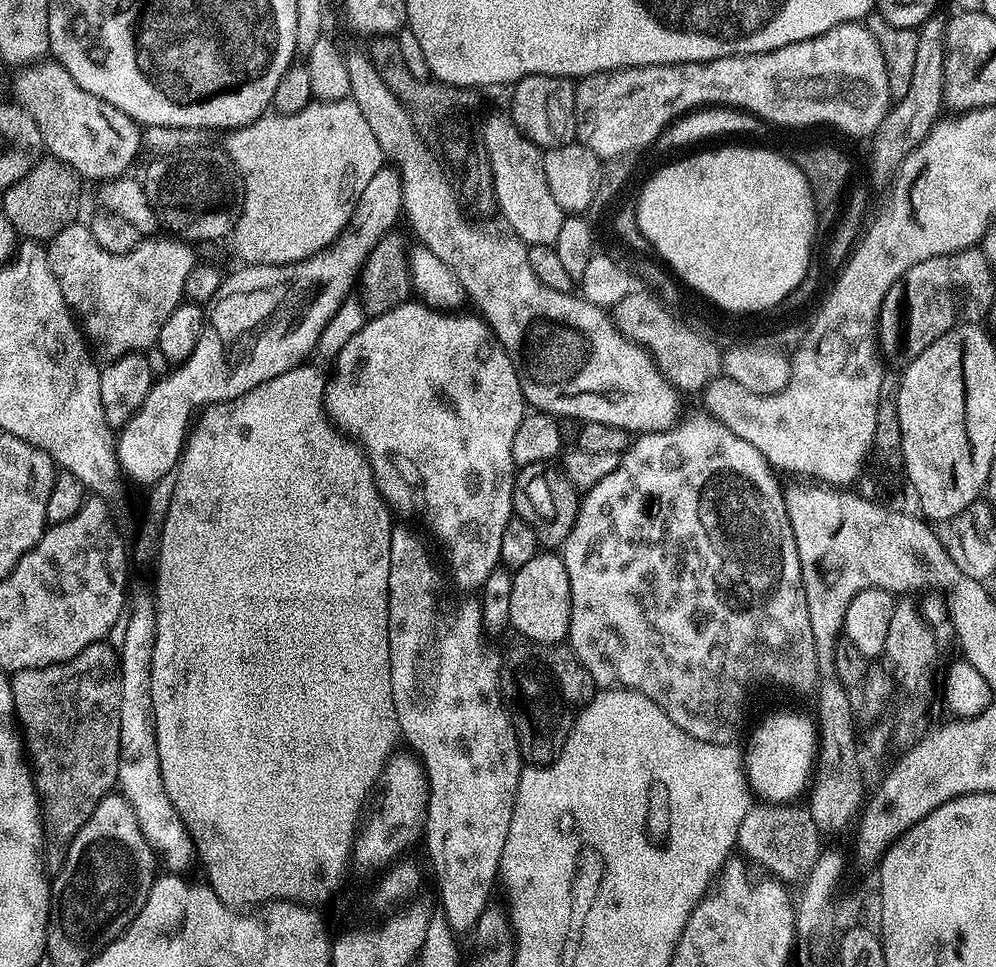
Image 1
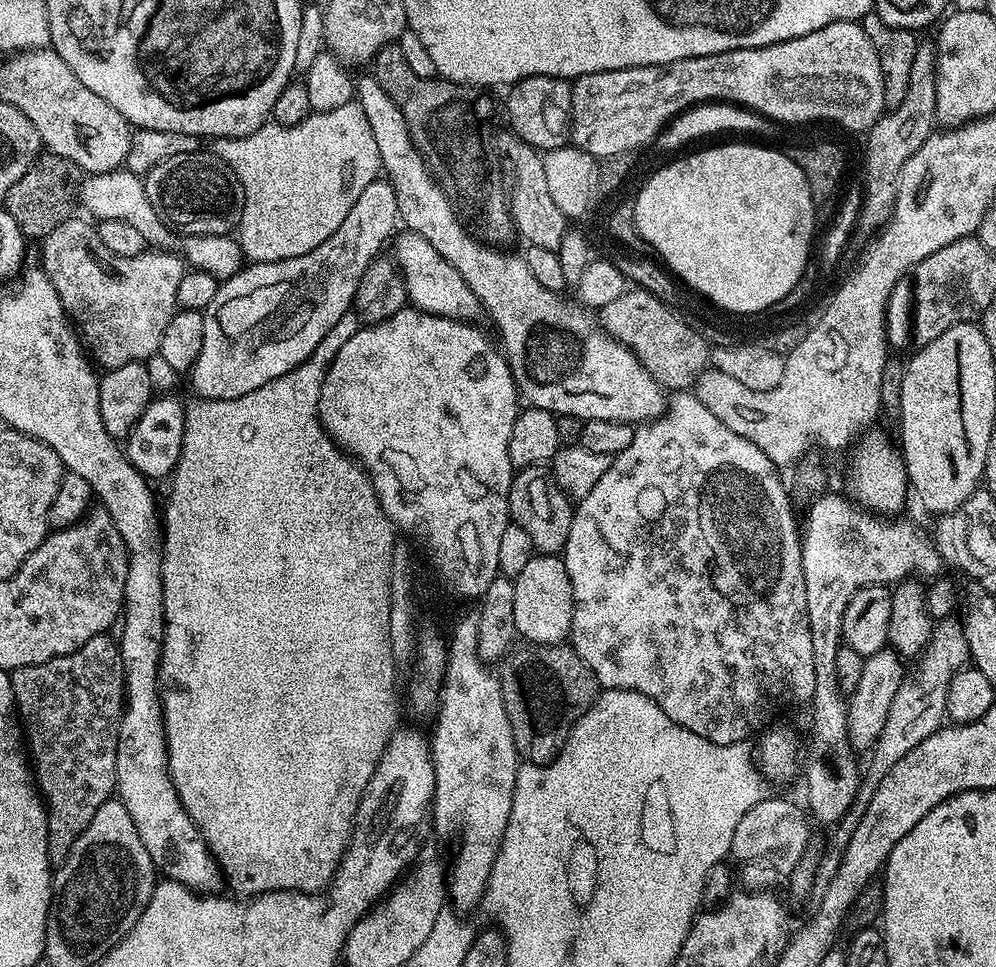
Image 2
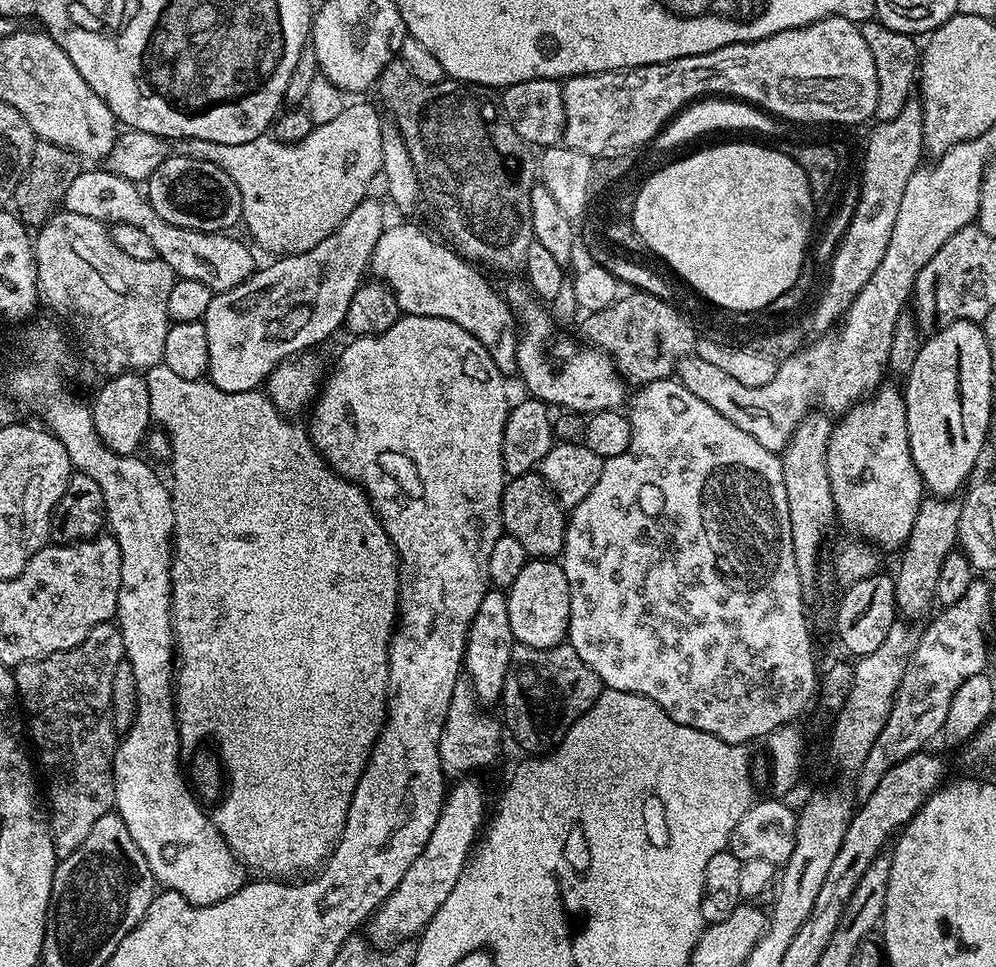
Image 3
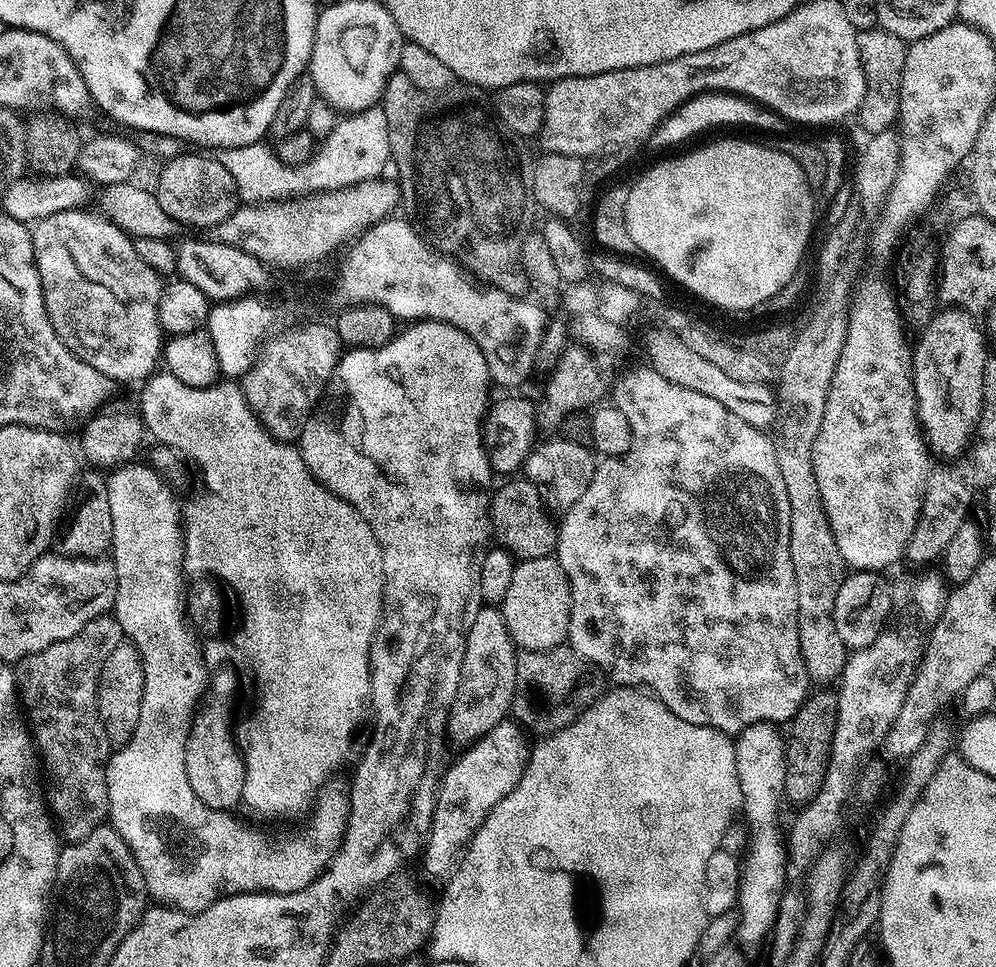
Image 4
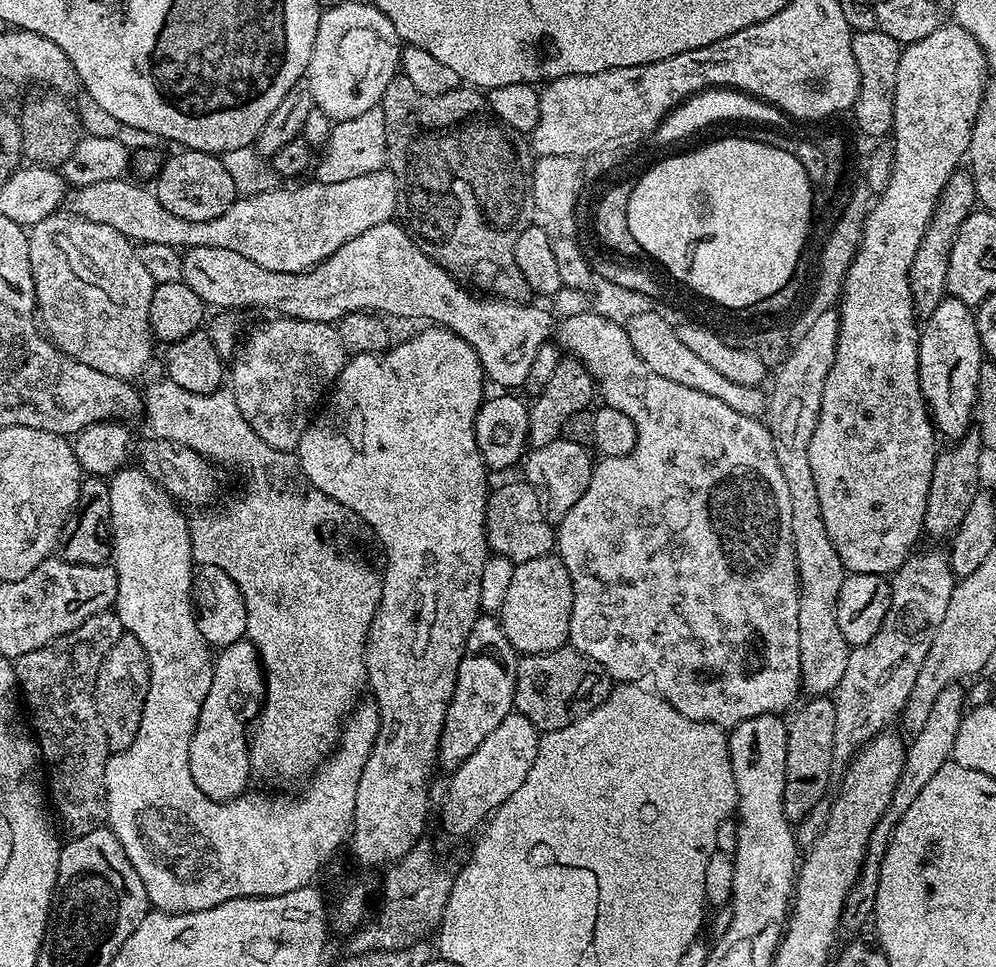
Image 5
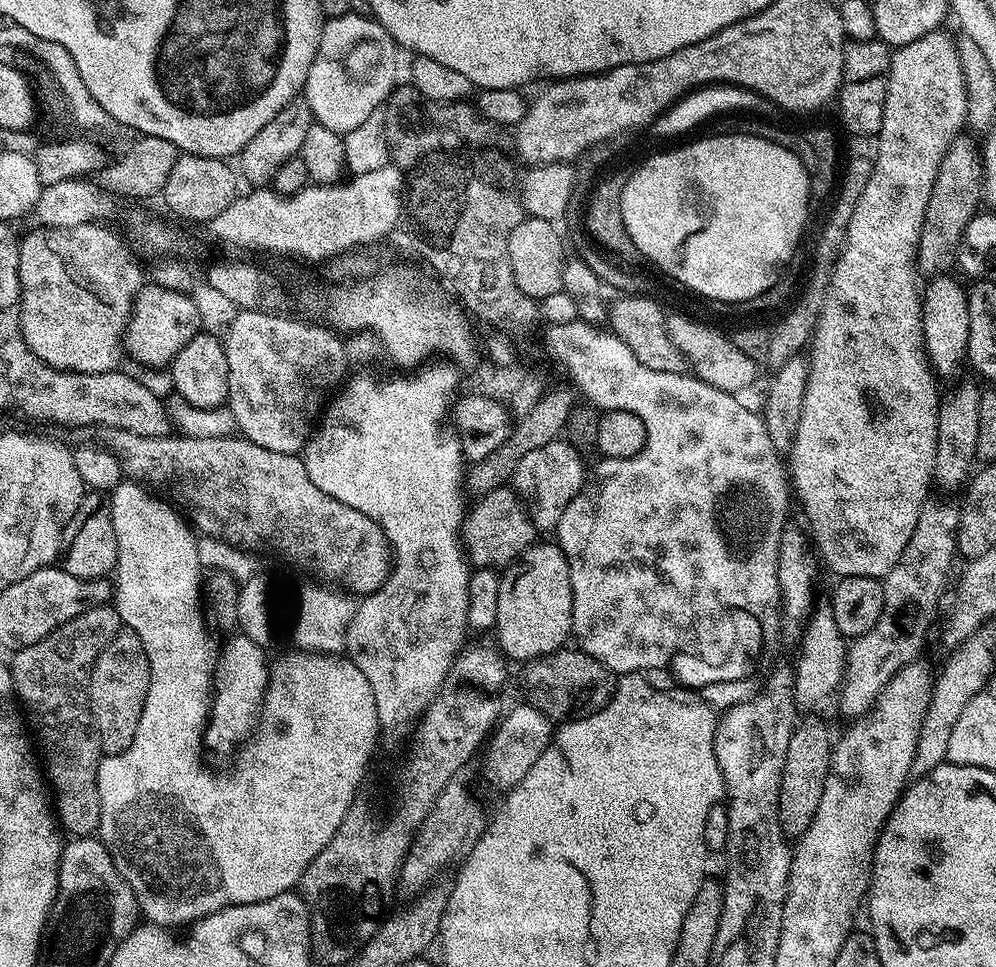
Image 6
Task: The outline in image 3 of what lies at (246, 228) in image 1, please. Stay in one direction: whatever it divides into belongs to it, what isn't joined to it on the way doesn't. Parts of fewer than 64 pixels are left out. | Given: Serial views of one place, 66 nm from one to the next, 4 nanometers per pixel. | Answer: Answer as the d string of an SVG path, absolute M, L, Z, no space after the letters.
M349 103L338 118L315 125L312 132L297 144L287 144L272 134L259 136L250 142L238 142L238 146L200 140L194 154L202 162L214 162L214 166L226 170L226 174L234 178L234 186L238 186L238 194L242 194L242 224L252 235L251 243L264 252L273 252L271 255L276 258L293 256L318 246L322 238L335 232L350 210L365 199L368 183L381 175L382 119L381 113L377 112L368 104Z

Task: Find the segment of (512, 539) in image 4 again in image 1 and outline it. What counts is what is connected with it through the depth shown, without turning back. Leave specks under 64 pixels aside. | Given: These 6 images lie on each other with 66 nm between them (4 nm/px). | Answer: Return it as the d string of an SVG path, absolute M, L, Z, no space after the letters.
M551 463L526 464L517 471L516 485L512 495L512 506L515 515L525 520L540 539L541 545L548 550L556 550L570 534L578 518L582 499L576 485L570 483L559 467Z

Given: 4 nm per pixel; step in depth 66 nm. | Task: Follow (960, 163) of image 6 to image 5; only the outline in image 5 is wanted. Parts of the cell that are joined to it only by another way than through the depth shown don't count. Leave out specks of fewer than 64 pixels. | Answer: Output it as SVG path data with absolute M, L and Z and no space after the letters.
M967 170L953 172L934 206L930 222L922 234L922 242L918 242L918 254L914 254L914 262L910 262L910 274L908 275L910 298L912 308L921 321L928 320L930 314L934 312L934 306L938 306L938 302L946 298L944 283L950 250L962 222L966 222L966 218L972 215L977 204L972 173Z

